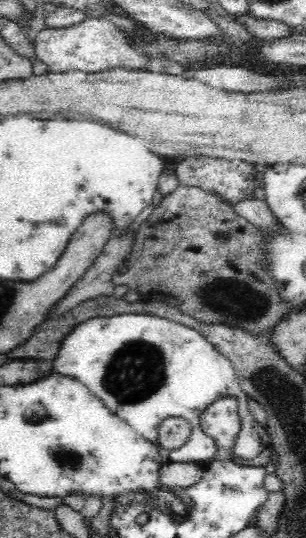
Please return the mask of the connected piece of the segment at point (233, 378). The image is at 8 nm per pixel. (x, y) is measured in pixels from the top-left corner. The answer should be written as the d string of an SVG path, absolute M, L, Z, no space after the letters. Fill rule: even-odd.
M118 314L112 318L91 318L82 322L78 328L74 328L68 334L64 344L60 346L56 360L52 361L54 372L72 376L80 380L92 394L96 394L118 418L128 422L132 430L138 432L138 436L158 448L158 453L164 462L201 463L210 461L219 452L218 444L211 435L204 433L200 422L200 412L206 410L215 400L224 397L232 397L237 400L240 419L240 430L233 443L233 453L244 459L254 460L262 451L271 447L271 434L267 427L258 423L248 411L249 396L239 387L239 378L236 376L233 364L226 360L223 354L214 350L197 330L186 328L182 324L170 322L166 318L148 316L148 314ZM178 416L190 423L190 440L184 443L182 448L164 450L158 443L158 424L164 418Z

